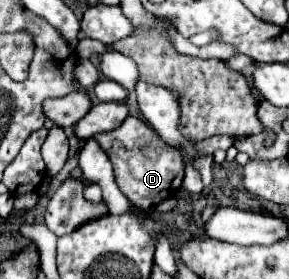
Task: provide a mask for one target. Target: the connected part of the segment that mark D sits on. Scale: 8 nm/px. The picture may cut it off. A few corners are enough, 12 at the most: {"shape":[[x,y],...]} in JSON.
{"shape":[[127,119],[95,137],[115,183],[139,209],[183,183],[177,147],[149,123]]}

